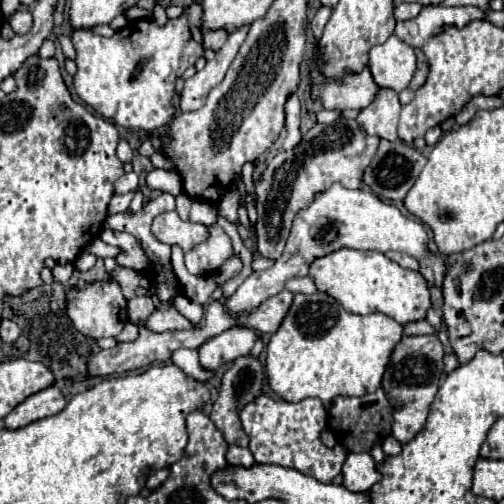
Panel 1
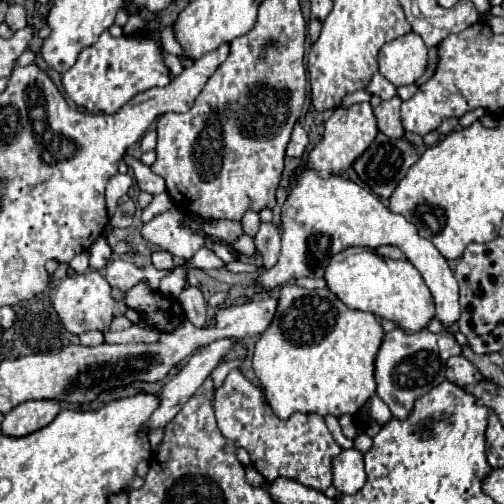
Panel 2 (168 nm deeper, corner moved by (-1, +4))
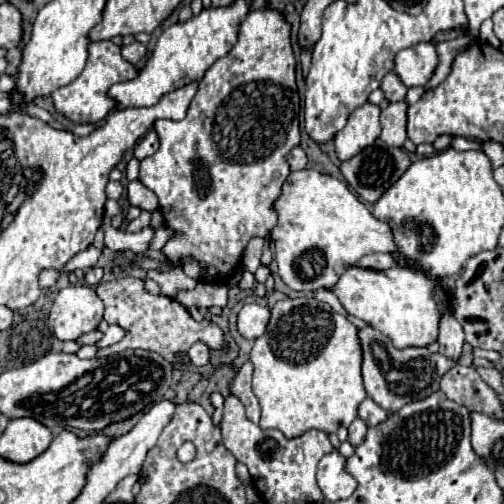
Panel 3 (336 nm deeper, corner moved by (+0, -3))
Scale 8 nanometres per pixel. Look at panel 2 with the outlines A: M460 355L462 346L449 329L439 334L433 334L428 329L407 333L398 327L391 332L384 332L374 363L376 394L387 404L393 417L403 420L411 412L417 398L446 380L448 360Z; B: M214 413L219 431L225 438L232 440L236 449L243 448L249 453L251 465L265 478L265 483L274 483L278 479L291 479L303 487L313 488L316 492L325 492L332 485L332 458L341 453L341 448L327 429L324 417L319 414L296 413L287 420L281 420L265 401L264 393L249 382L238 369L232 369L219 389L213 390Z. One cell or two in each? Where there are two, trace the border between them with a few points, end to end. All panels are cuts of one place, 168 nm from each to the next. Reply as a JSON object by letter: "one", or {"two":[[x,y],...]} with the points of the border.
{"A":"one","B":"one"}

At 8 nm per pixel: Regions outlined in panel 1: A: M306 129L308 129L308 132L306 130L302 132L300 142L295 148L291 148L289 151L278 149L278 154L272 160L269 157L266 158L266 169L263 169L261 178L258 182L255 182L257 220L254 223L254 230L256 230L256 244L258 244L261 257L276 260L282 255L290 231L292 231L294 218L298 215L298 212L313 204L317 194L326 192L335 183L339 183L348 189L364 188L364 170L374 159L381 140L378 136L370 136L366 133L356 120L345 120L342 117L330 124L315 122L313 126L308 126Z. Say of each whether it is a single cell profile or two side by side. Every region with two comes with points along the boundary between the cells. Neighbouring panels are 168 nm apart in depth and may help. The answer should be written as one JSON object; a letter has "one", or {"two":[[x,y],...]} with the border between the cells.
{"A":"one"}

